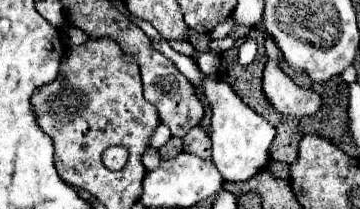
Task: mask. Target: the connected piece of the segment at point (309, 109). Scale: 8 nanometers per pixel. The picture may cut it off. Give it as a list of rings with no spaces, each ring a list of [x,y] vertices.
[[[266,33],[266,69],[264,69],[264,95],[274,105],[276,111],[284,115],[312,115],[320,107],[320,95],[298,87],[280,67],[280,49],[272,43],[272,37]]]

